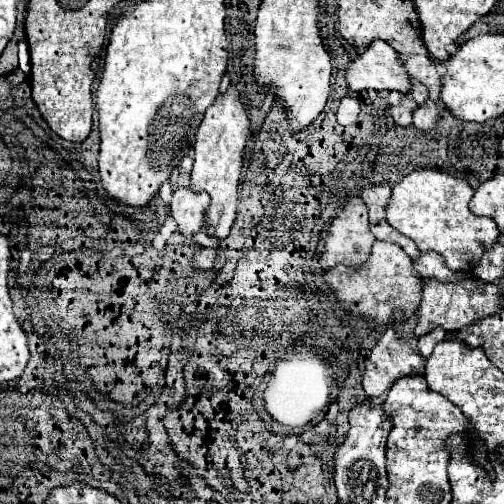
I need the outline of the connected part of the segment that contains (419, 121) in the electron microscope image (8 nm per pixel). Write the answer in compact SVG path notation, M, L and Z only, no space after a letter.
M427 99L413 111L413 125L423 131L431 131L437 125L437 121L439 121L439 111L431 99Z

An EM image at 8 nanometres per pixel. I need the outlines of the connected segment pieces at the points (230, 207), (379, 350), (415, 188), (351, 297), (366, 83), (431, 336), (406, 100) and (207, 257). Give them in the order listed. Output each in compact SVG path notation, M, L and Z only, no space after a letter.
M231 85L223 95L217 97L217 101L207 109L199 129L197 139L193 145L195 151L195 163L191 171L191 185L189 189L193 193L209 193L211 203L205 209L205 227L207 235L213 239L225 239L231 231L231 225L235 221L237 213L237 185L241 175L241 163L245 153L245 143L249 139L249 119L245 113L245 105L239 99L239 93Z
M391 325L373 347L365 371L363 389L369 397L381 397L403 375L415 375L425 369L425 359L409 347L401 333Z
M419 169L405 175L393 187L393 195L385 207L385 219L393 229L413 239L419 251L439 253L451 271L471 271L483 251L493 247L499 237L495 221L469 211L467 203L471 197L473 189L465 179L435 169Z
M375 241L367 263L359 269L349 269L345 265L335 265L327 269L323 275L323 283L331 289L331 293L339 299L345 311L351 315L363 317L371 329L379 329L381 333L397 321L407 321L419 307L419 291L421 279L413 275L411 259L399 245Z
M373 41L363 53L359 53L345 73L347 89L353 91L399 91L407 93L411 87L409 75L399 63L399 57L387 43Z
M435 327L431 333L419 337L419 343L417 343L417 345L419 345L419 353L421 353L423 357L429 357L431 351L433 351L433 347L435 347L439 341L443 341L445 335L447 335L447 333L443 333L441 327Z
M407 93L407 95L401 97L401 103L399 103L399 105L395 105L395 107L389 109L389 113L391 113L391 117L395 119L397 125L407 127L407 125L411 125L411 111L413 111L415 107L417 107L417 103L415 103L415 101L411 99L411 95Z
M201 247L193 259L191 259L191 265L195 271L209 271L215 267L215 261L217 261L217 249L213 247Z

